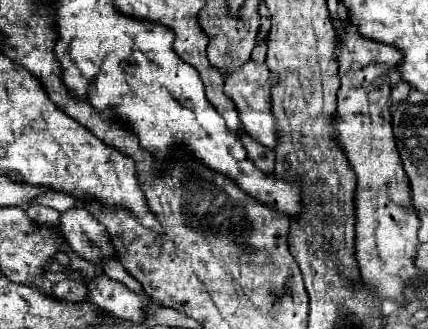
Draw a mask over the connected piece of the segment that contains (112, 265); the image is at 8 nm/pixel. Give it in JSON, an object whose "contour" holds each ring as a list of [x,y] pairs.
{"contour":[[[108,258],[108,262],[104,262],[104,274],[108,274],[108,278],[112,278],[112,280],[118,280],[118,282],[124,282],[124,286],[128,286],[128,290],[136,290],[138,294],[142,294],[144,290],[142,290],[142,286],[122,268],[122,264],[118,262],[118,260],[114,260],[114,258]]]}

